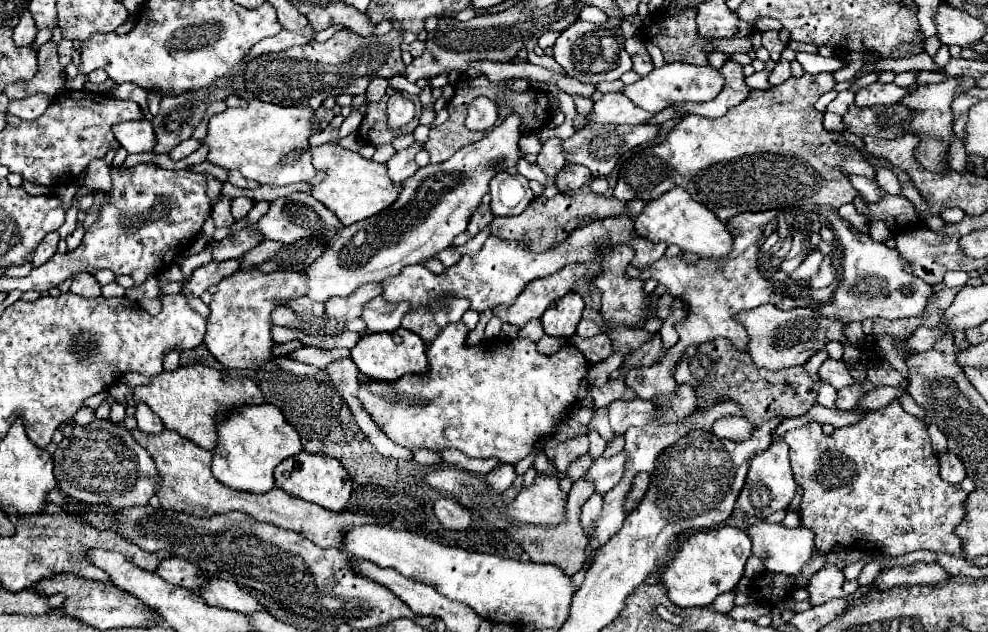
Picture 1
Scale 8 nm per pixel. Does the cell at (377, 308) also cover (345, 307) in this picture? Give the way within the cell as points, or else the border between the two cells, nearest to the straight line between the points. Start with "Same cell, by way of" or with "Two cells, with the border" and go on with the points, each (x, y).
Two cells, with the border (361, 317), (361, 314), (363, 313), (365, 306), (371, 300), (373, 300), (373, 298), (376, 298), (377, 296), (381, 295)

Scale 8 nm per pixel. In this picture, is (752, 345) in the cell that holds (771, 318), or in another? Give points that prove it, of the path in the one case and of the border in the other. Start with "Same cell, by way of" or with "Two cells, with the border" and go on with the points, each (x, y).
Same cell, by way of (764, 332)

